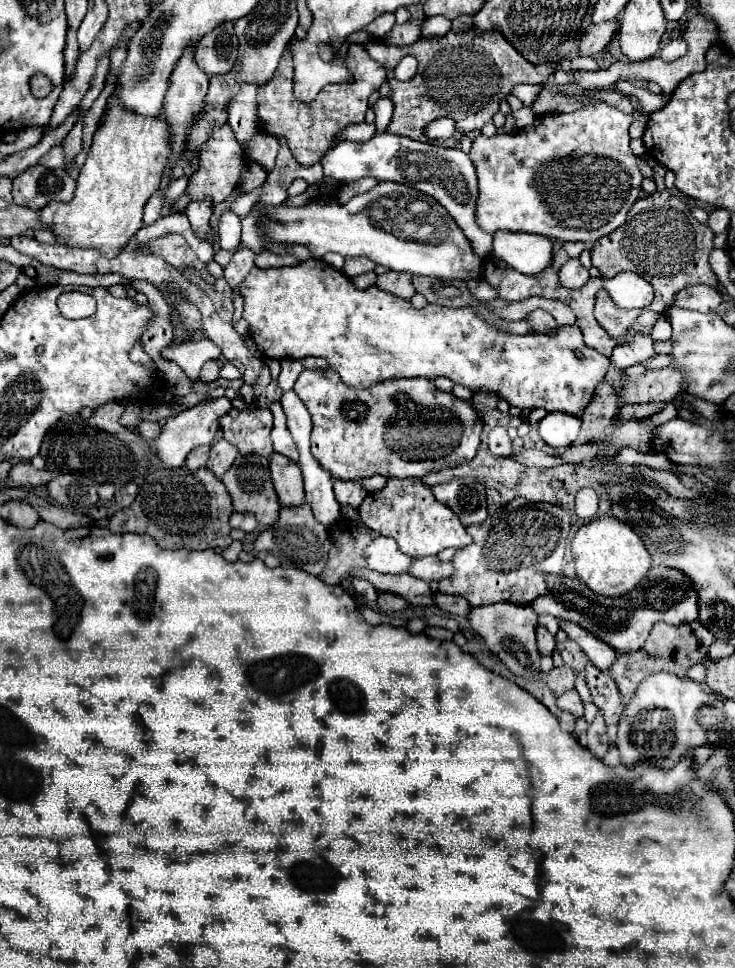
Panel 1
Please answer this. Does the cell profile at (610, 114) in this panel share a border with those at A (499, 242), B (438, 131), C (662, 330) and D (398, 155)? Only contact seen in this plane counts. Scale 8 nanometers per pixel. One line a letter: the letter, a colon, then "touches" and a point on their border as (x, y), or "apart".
A: touches (525, 232)
B: apart
C: apart
D: touches (477, 197)

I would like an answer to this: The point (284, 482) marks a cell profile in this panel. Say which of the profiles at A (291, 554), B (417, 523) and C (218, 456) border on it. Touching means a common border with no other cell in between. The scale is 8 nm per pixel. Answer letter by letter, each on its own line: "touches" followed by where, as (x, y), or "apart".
A: touches (292, 505)
B: apart
C: apart

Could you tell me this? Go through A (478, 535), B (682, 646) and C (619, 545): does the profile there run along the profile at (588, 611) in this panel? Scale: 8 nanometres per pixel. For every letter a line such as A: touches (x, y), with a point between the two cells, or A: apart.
A: touches (546, 586)
B: touches (646, 638)
C: touches (612, 596)

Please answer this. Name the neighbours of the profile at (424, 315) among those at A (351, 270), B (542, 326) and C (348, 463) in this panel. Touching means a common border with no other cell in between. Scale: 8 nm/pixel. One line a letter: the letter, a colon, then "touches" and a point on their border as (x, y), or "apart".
A: touches (346, 274)
B: touches (546, 333)
C: touches (378, 382)

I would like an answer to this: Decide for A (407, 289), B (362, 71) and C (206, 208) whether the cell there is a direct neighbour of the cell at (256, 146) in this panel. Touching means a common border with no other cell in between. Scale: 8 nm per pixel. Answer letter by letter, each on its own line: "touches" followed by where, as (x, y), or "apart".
A: apart
B: touches (268, 132)
C: apart

